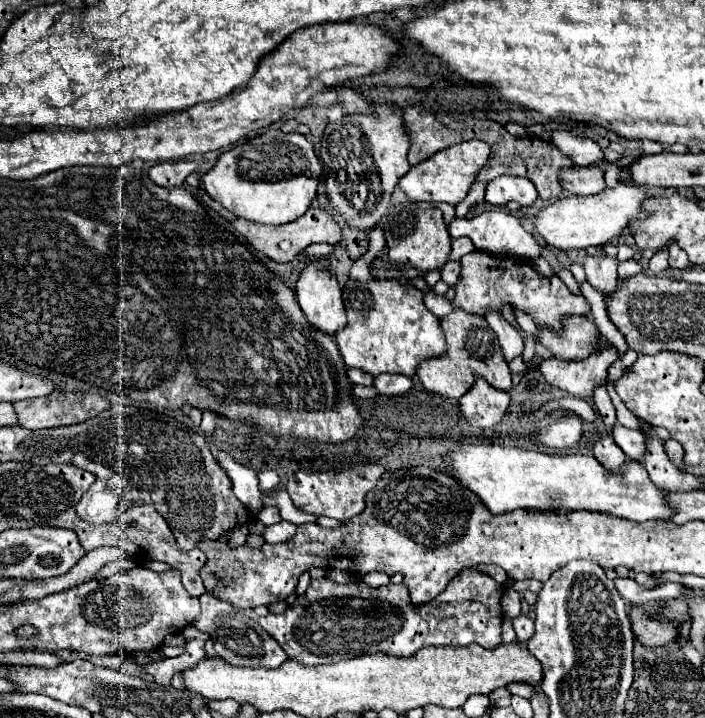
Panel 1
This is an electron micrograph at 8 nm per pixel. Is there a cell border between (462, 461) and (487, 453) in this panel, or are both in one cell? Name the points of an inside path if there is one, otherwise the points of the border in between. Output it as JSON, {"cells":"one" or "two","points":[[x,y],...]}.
{"cells":"one","points":[[474,461]]}

